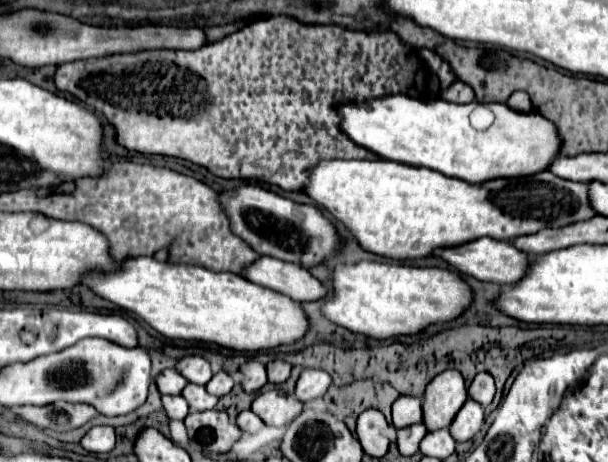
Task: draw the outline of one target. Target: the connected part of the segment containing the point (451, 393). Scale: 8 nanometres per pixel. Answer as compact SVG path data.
M445 370L437 374L423 396L423 424L429 432L449 428L455 414L467 400L467 388L457 370Z

